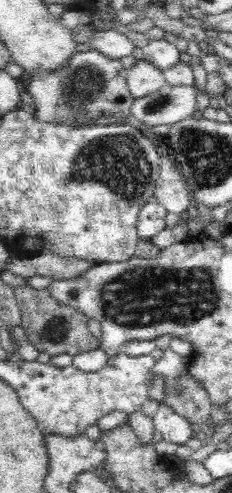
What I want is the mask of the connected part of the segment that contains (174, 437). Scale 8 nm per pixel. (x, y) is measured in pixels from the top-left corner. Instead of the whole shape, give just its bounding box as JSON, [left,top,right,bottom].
[152,403,196,447]

